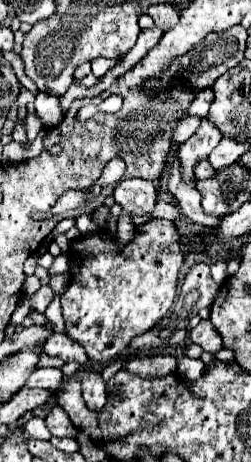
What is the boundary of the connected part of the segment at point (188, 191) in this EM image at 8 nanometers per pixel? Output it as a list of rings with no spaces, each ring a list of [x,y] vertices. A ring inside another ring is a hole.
[[[176,158],[172,160],[172,174],[168,176],[166,188],[178,198],[178,204],[180,204],[182,212],[188,216],[190,222],[200,224],[202,228],[214,228],[214,226],[220,224],[222,218],[206,216],[202,206],[200,206],[200,194],[192,186],[186,186],[182,182],[182,178],[178,178],[178,162],[176,162]]]

